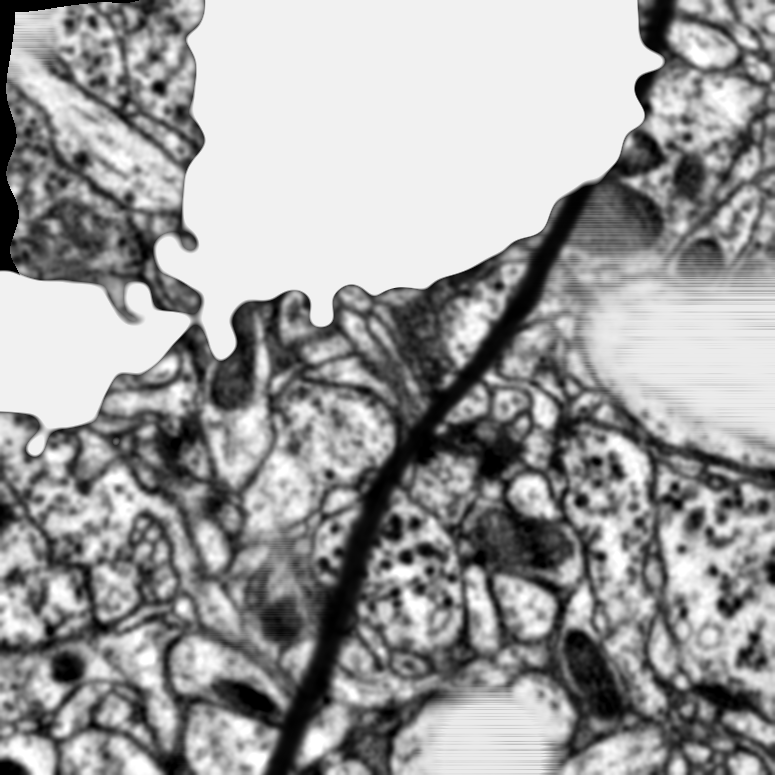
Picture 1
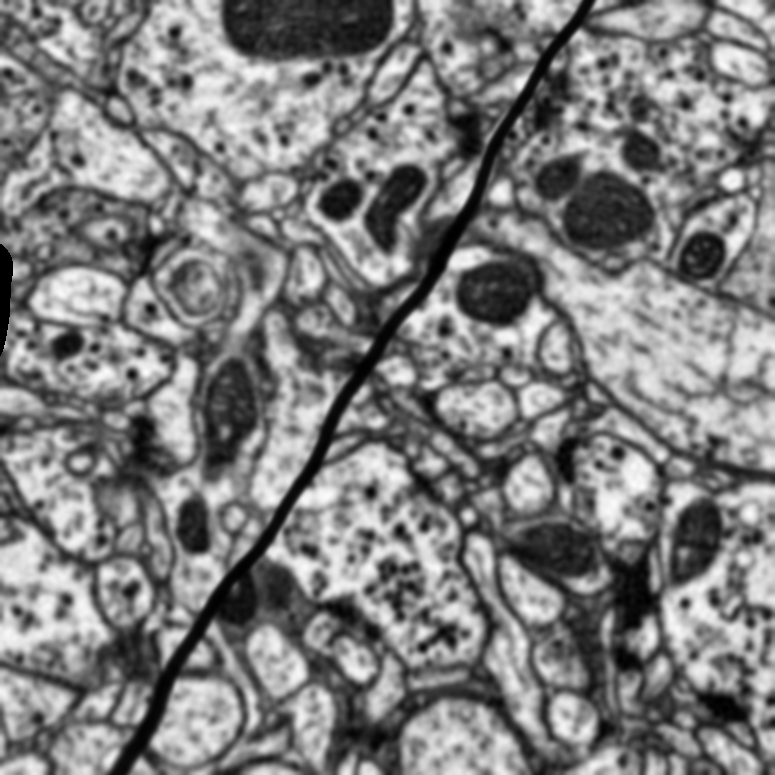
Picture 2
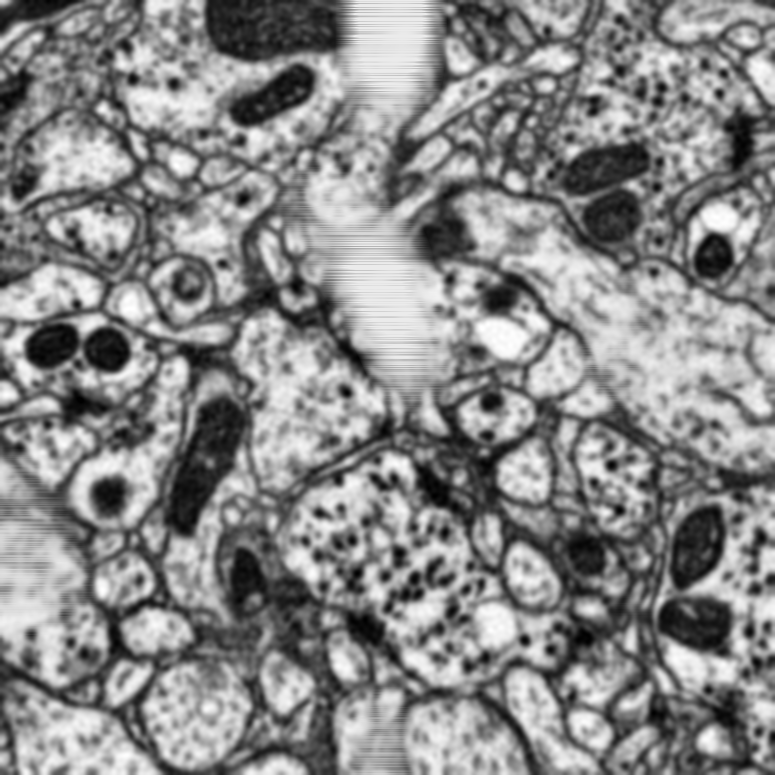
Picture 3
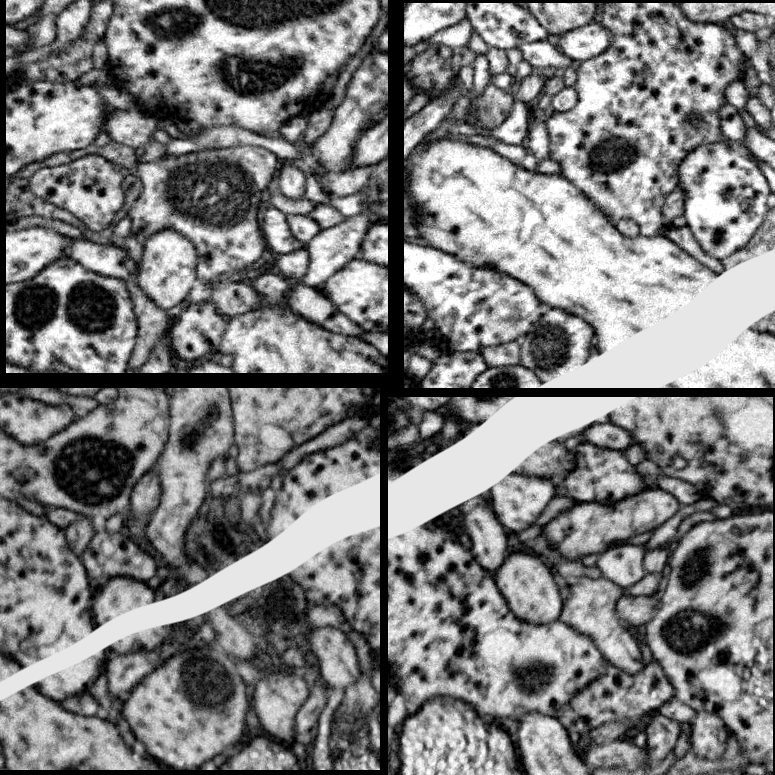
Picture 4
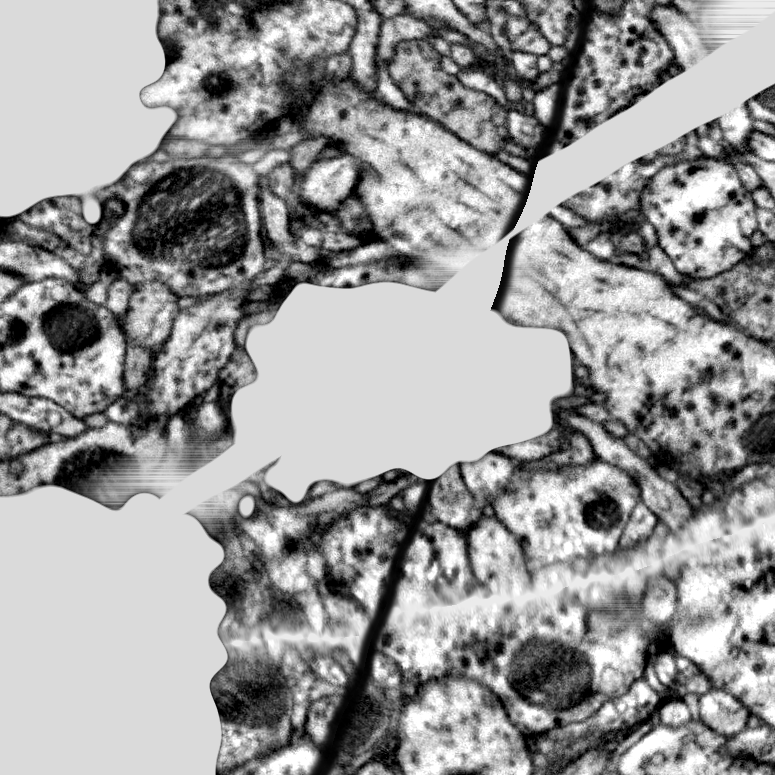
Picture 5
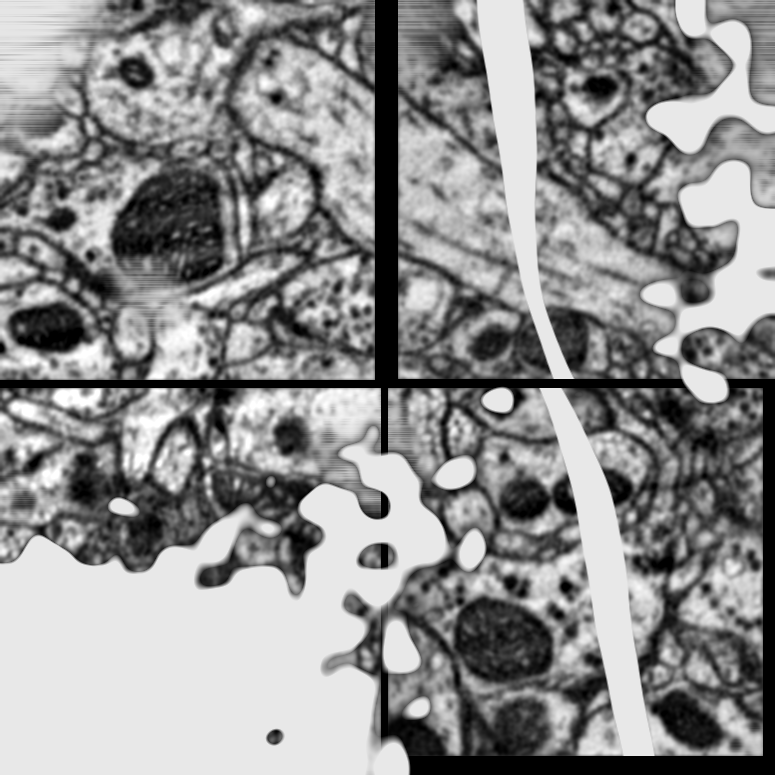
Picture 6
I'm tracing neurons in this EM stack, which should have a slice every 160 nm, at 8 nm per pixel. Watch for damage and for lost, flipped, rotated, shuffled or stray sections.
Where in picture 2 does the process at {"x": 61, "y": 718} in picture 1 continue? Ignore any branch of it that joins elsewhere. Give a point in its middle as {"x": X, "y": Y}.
{"x": 99, "y": 705}

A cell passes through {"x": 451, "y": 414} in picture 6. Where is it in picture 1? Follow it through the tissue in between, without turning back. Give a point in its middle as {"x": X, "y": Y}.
{"x": 527, "y": 494}

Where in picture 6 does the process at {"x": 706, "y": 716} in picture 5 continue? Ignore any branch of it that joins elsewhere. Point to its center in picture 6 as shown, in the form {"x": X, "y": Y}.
{"x": 699, "y": 669}

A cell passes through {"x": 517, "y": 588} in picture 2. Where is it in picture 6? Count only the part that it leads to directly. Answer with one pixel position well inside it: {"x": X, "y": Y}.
{"x": 469, "y": 516}

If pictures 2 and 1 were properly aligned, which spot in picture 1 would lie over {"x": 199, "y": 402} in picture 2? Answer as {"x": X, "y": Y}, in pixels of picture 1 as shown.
{"x": 205, "y": 404}

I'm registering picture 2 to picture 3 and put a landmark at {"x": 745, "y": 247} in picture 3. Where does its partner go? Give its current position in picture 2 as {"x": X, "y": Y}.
{"x": 736, "y": 242}

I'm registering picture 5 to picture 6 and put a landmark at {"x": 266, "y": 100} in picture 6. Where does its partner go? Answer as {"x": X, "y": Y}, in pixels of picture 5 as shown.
{"x": 276, "y": 95}

